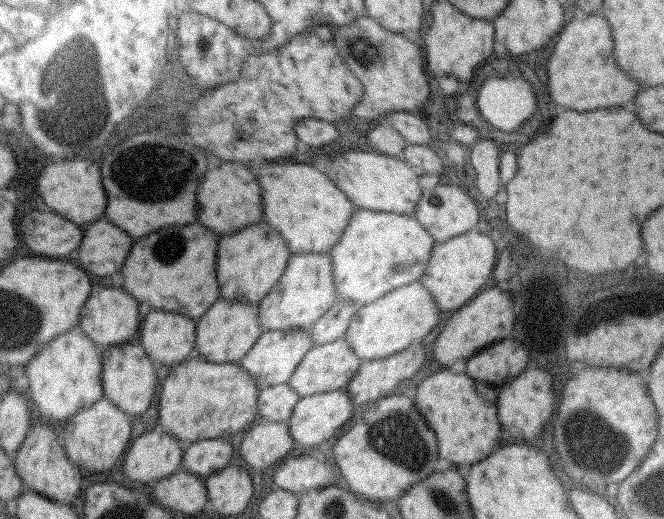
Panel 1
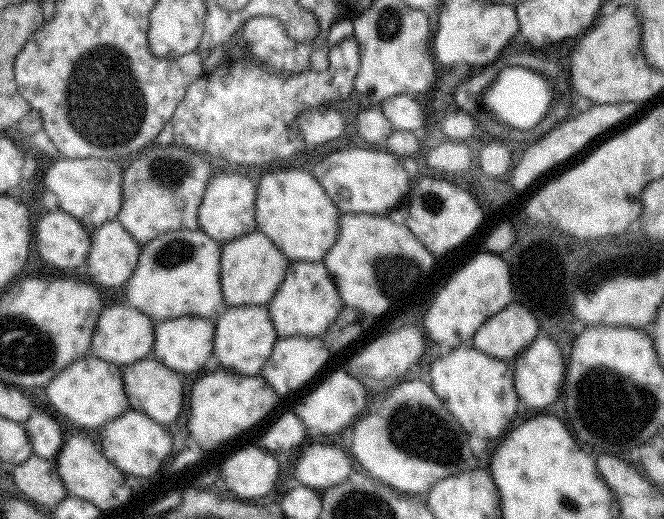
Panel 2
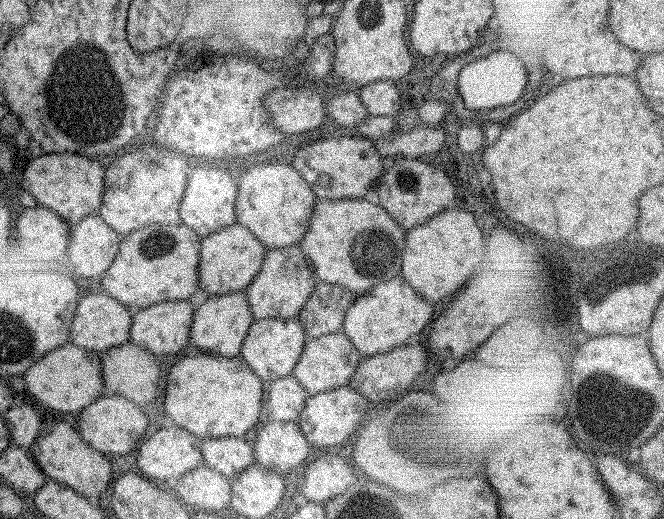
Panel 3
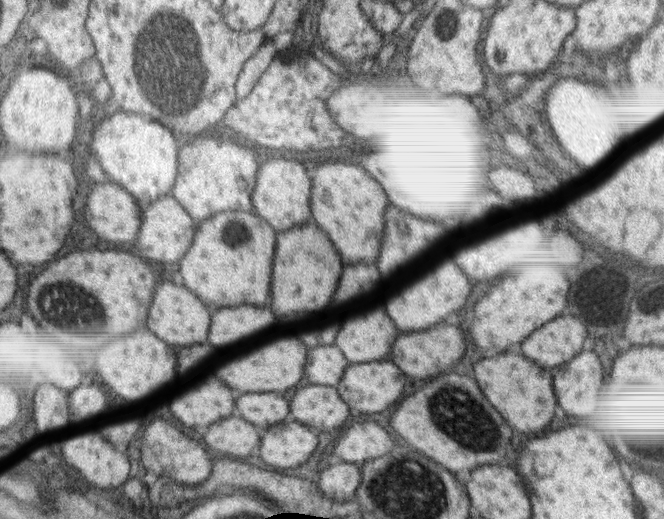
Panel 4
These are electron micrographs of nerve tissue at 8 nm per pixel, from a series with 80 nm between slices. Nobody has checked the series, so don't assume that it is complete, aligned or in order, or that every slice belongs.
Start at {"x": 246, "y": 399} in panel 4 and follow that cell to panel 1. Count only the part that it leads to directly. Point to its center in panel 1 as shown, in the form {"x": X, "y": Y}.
{"x": 206, "y": 457}

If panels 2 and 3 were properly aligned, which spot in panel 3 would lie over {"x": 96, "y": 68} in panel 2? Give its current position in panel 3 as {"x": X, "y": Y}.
{"x": 75, "y": 63}

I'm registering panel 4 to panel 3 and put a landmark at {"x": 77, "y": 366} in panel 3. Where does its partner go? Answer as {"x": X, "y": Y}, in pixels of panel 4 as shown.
{"x": 155, "y": 355}

